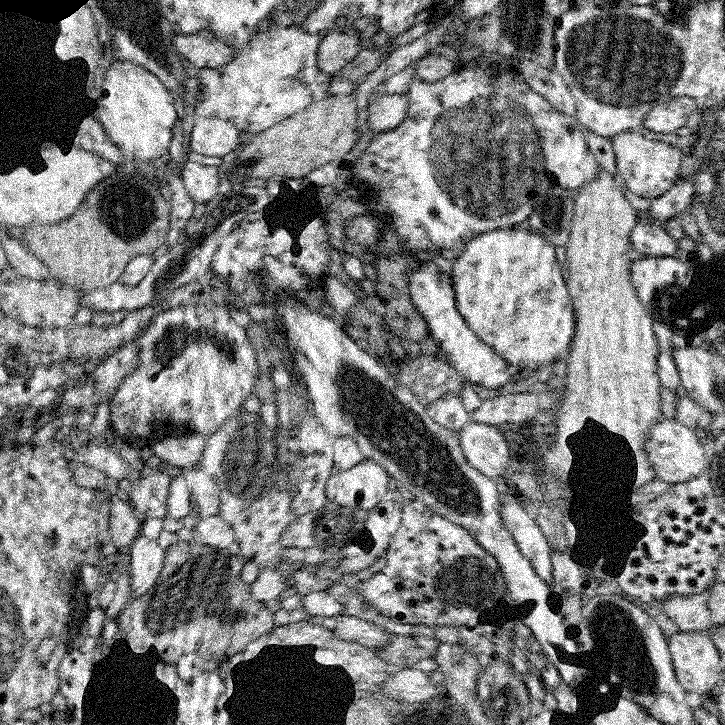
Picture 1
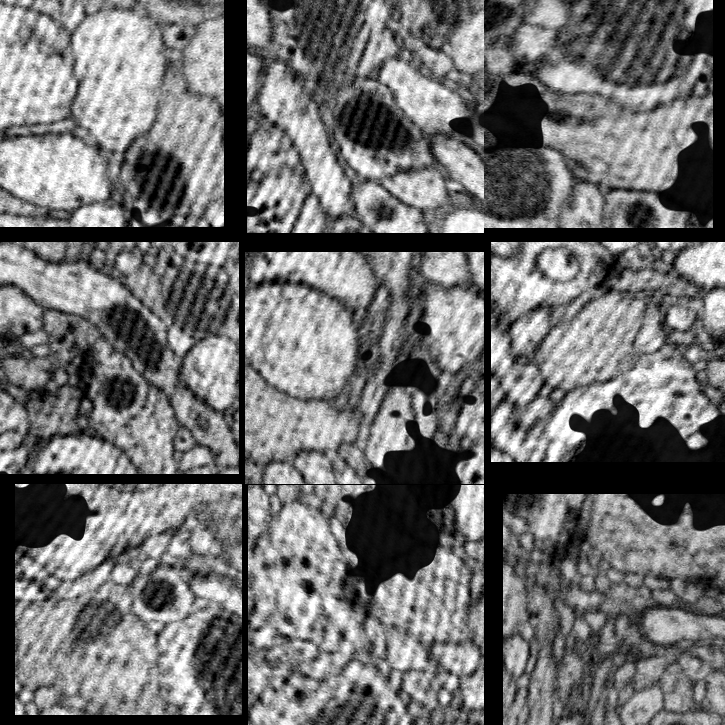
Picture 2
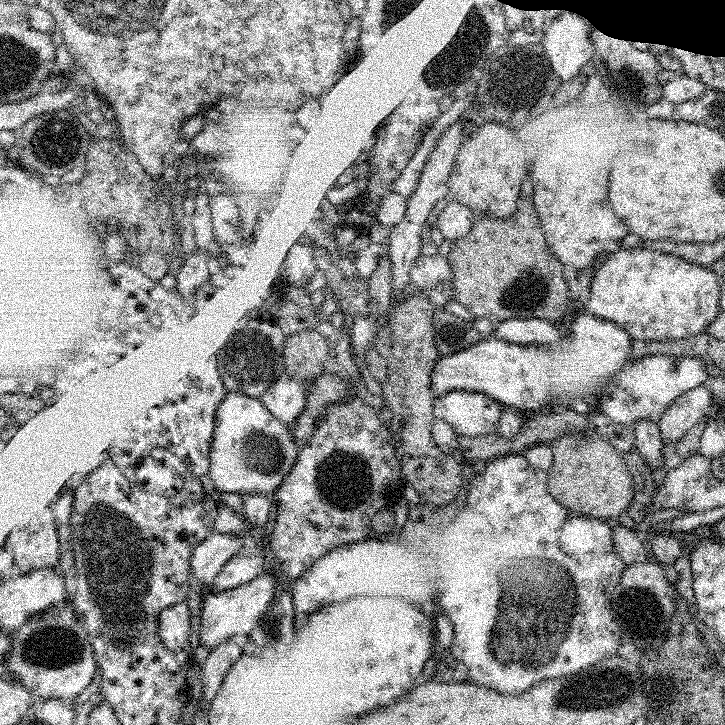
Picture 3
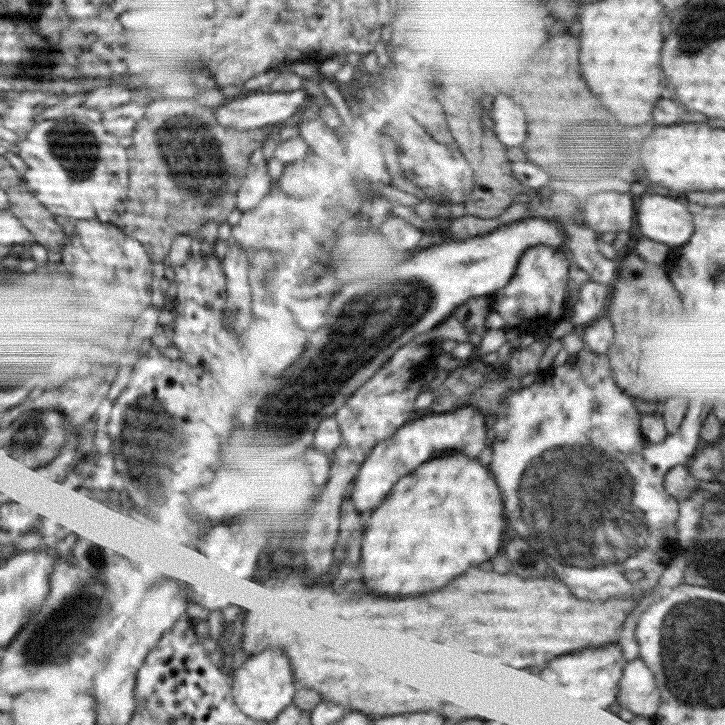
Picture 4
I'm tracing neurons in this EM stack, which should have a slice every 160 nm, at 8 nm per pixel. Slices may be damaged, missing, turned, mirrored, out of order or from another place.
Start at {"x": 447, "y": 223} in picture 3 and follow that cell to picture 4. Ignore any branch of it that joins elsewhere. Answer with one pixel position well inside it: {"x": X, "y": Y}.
{"x": 509, "y": 121}

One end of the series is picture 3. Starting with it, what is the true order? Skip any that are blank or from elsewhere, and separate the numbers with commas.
3, 2, 4, 1

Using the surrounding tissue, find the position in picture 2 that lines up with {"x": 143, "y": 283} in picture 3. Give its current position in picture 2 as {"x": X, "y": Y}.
{"x": 45, "y": 704}

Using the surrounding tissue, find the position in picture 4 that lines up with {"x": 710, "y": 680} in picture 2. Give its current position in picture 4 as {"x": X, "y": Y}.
{"x": 273, "y": 160}

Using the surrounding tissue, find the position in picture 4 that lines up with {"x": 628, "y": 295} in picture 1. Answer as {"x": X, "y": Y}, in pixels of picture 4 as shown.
{"x": 411, "y": 698}

